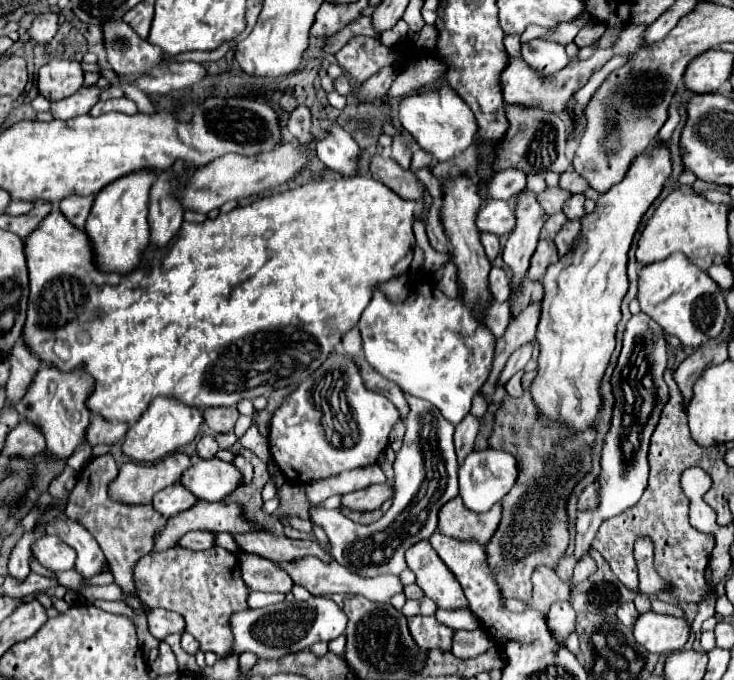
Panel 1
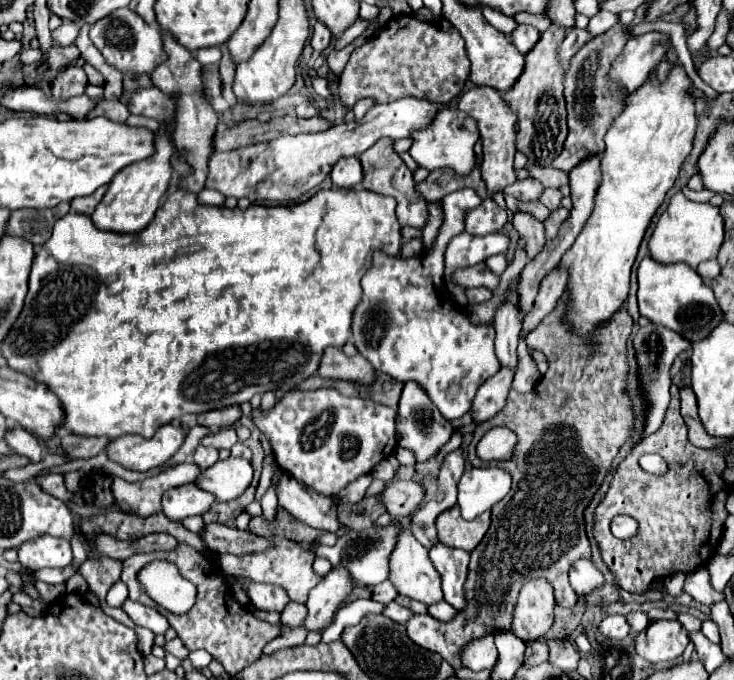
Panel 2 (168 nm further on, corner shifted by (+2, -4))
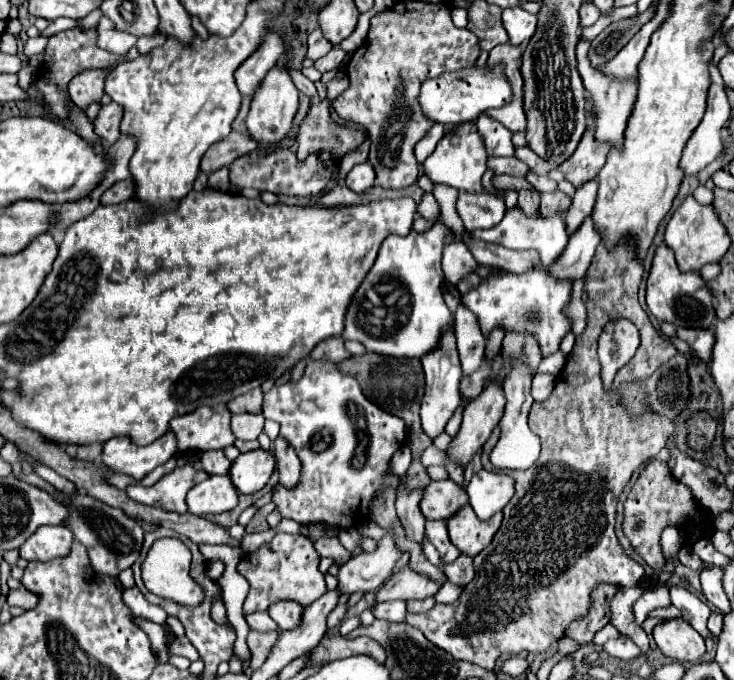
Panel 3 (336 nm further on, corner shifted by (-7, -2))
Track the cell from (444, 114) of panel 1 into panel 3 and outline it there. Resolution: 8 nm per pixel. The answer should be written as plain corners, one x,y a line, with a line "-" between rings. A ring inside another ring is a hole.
464,122
462,126
454,128
452,134
446,134
436,150
424,160
422,168
424,168
424,174
434,182
434,184
446,184
446,186
452,186
456,190
466,190
466,192
474,192
474,194
480,194
484,192
484,186
482,186
482,176
486,172
486,150
484,150
484,142
476,130
476,124
474,122

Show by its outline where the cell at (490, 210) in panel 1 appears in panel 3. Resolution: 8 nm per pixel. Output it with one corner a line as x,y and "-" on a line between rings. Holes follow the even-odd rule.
460,192
456,210
464,222
464,228
468,232
478,230
478,228
488,228
500,222
504,216
504,202
498,196
492,194
468,194

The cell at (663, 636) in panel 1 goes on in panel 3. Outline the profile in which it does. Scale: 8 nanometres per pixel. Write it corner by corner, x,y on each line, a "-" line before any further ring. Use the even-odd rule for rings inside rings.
682,618
666,620
654,628
654,640
664,656
676,662
698,662
706,652
706,642

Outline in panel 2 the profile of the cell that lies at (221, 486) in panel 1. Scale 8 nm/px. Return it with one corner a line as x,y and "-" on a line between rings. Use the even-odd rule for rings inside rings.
229,456
227,460
217,460
211,468
203,470
195,484
213,494
219,502
229,502
233,498
239,498
247,486
251,484
253,468
247,460
239,460

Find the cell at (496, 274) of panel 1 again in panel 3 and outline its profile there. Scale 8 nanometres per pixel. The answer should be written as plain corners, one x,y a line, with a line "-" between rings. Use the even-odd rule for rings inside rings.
454,240
444,246
442,270
444,270
444,276
448,282
456,284
464,274
474,272
476,266
478,266
478,262
472,260
472,254
468,254
468,248
464,246
464,242

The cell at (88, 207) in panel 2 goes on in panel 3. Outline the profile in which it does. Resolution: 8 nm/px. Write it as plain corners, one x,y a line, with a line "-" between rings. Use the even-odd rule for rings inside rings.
120,180
114,186
110,186
110,190
100,198
102,204
120,204
134,198
134,180

